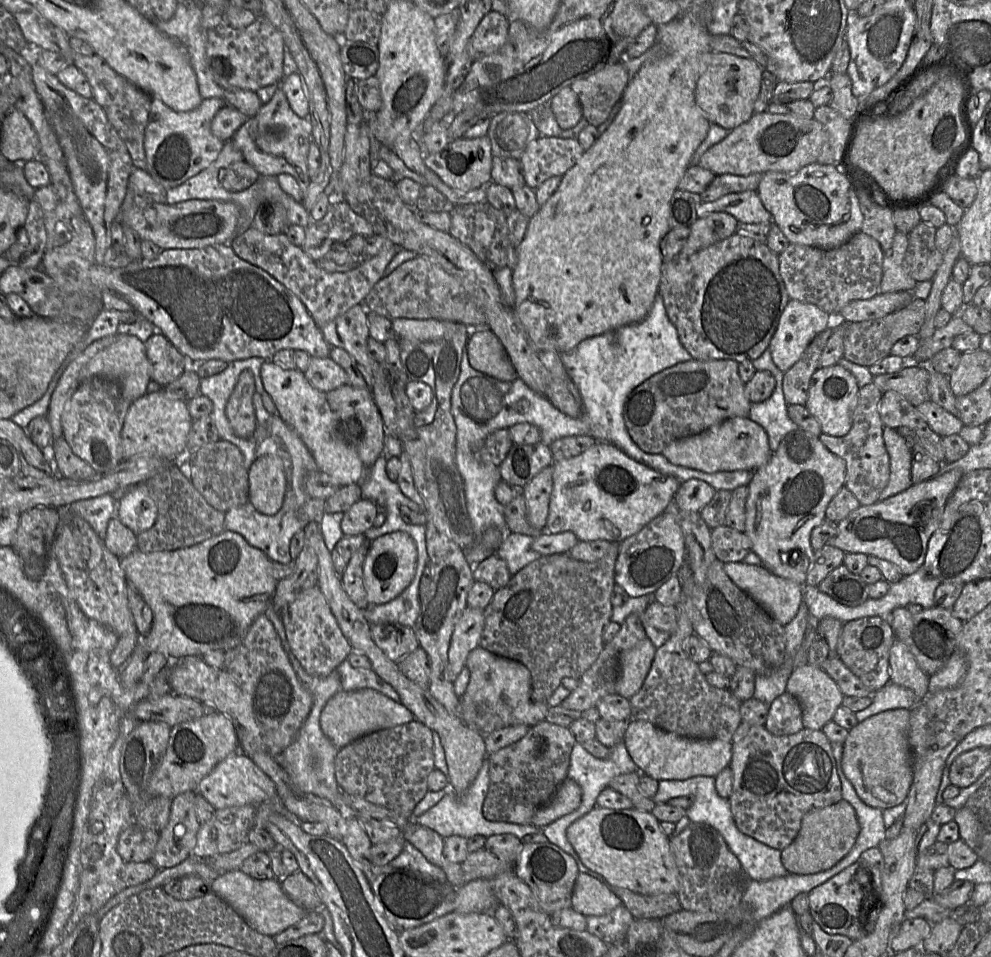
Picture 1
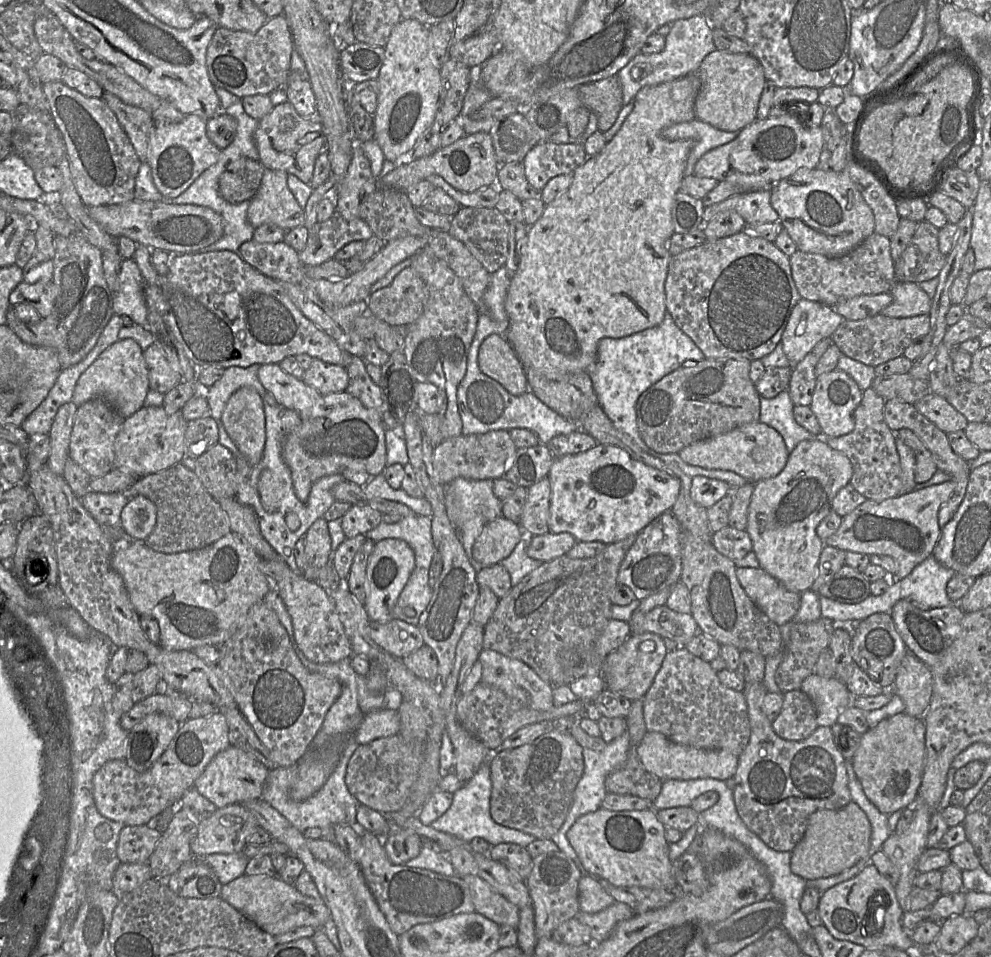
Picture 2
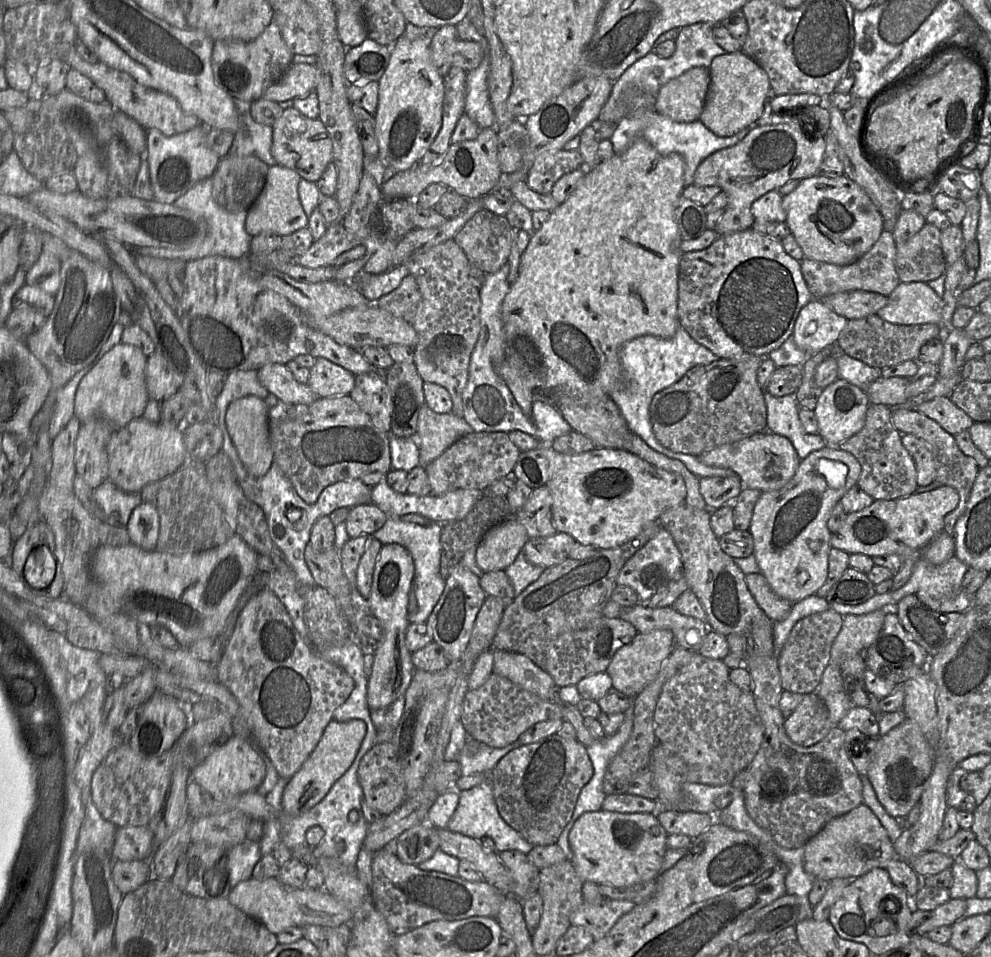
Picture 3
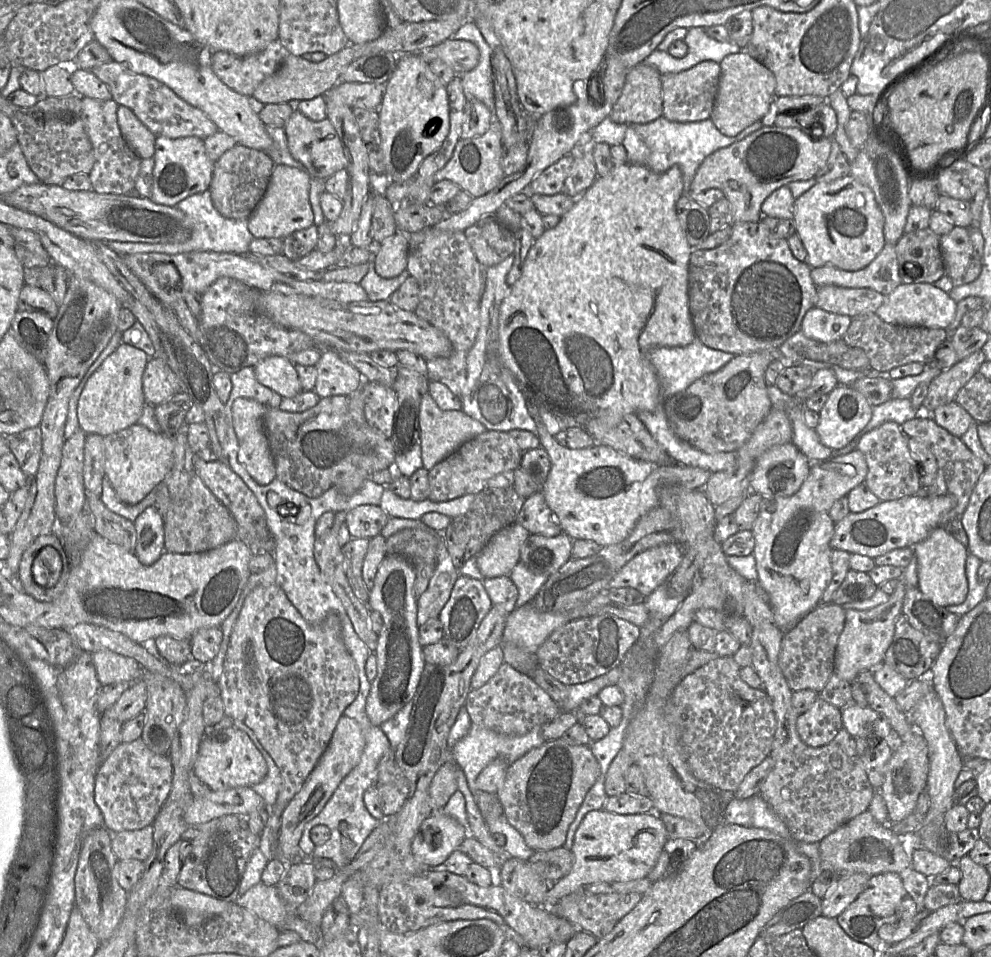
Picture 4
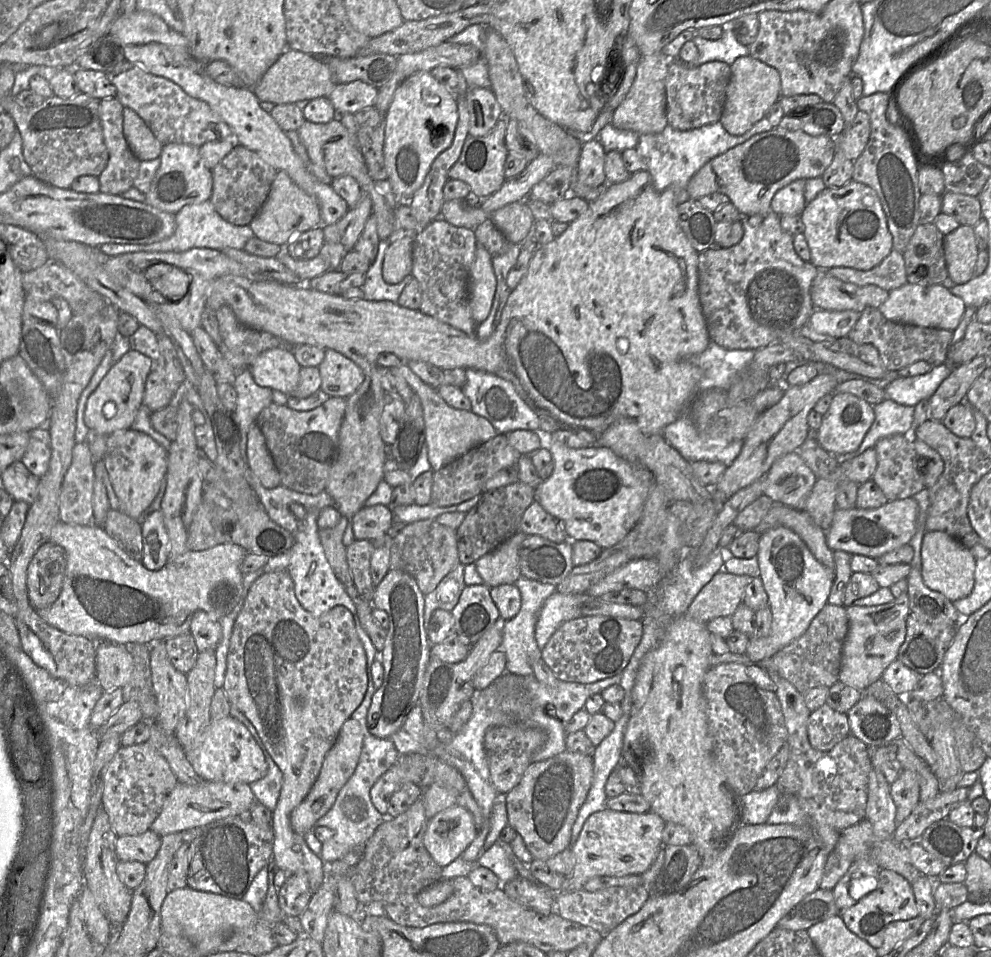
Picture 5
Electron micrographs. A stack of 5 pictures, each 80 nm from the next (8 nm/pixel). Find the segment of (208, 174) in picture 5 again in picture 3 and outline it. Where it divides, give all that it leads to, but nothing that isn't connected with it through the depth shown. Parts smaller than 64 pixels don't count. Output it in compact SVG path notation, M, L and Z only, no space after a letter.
M202 123L174 136L166 136L156 128L147 130L147 151L144 156L149 162L155 201L173 204L197 182L214 175L221 158L208 146L206 133L207 127Z

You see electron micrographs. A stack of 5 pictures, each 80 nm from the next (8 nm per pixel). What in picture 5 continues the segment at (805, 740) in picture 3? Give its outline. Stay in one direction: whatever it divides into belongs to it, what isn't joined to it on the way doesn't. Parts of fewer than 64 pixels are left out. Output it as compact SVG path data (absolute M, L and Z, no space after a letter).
M827 703L811 712L807 724L811 746L818 751L829 751L850 735L846 714L833 710Z

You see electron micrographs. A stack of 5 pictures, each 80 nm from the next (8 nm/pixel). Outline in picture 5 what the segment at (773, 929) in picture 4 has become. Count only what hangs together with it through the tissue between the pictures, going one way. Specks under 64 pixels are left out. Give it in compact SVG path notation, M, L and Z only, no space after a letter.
M817 889L807 895L790 912L782 917L777 928L808 930L811 926L832 916L840 915L832 890Z

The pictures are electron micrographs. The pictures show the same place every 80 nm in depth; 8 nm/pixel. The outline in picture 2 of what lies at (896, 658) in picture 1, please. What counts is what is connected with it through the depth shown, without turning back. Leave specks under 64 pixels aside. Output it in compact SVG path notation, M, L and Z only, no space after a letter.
M908 652L901 660L893 688L905 704L904 712L922 719L932 697L933 674L930 668Z

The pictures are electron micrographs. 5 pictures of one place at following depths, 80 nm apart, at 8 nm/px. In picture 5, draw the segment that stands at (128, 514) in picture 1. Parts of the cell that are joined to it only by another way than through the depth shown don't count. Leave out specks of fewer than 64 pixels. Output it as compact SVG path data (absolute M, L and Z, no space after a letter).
M160 510L149 513L141 521L144 543L142 565L149 570L162 569L169 560L169 538Z

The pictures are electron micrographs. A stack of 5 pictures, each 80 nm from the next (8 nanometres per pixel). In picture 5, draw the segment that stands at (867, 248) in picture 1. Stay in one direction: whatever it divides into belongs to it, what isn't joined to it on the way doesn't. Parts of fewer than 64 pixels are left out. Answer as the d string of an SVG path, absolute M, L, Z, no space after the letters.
M894 249L880 264L870 270L832 267L825 271L829 275L844 282L853 283L859 286L875 285L888 292L907 283L902 253Z

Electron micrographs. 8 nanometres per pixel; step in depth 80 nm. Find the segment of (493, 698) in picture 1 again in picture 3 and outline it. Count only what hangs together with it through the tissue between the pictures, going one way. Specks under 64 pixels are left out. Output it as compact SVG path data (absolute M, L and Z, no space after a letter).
M494 650L493 673L509 679L543 700L551 701L559 688L549 673L525 655Z

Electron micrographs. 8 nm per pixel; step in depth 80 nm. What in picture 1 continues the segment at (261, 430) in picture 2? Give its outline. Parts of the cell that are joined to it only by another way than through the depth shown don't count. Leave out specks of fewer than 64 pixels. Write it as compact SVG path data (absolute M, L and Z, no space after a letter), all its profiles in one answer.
M242 371L225 407L225 413L233 432L241 438L250 437L256 428L253 406L255 391L252 372Z

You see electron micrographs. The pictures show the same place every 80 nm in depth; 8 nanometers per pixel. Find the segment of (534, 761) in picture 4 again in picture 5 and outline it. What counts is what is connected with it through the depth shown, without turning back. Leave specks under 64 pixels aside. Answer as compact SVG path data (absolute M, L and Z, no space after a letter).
M565 750L543 761L533 761L520 782L504 795L508 824L519 833L533 859L548 859L570 848L571 832L594 776L593 756Z

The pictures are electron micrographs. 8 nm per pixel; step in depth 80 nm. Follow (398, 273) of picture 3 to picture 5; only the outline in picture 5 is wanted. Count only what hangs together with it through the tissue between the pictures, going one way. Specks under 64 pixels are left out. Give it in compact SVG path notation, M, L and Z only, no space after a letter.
M396 226L387 239L380 239L378 254L376 259L370 264L365 282L361 287L364 293L364 299L368 301L390 301L397 303L406 285L413 280L413 276L410 273L401 282L388 284L382 275L382 265L386 249L393 241L403 238L406 234L406 230Z

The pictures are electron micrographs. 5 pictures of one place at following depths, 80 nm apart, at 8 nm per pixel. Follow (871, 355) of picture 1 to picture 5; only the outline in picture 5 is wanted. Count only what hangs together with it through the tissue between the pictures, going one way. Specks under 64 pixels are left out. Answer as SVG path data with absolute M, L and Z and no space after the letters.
M865 308L847 337L857 344L874 346L884 367L889 371L898 371L917 361L925 361L932 366L945 364L953 331L894 322L885 318L879 308Z

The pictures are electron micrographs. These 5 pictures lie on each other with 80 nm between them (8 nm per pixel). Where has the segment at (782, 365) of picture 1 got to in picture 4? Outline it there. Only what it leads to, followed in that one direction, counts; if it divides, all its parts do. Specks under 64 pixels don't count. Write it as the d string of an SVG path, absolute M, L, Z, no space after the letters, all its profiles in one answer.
M814 306L805 314L800 331L819 343L831 343L845 335L852 318L825 311Z

